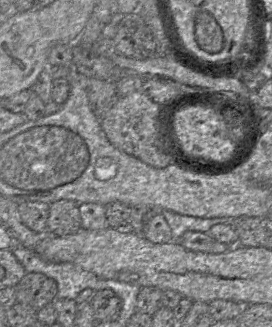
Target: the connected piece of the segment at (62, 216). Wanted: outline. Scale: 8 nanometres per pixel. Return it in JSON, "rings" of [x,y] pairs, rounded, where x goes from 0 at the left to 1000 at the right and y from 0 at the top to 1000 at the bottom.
{"rings":[[[213,612],[184,624],[169,716],[250,722],[294,700],[290,624],[254,612]]]}

